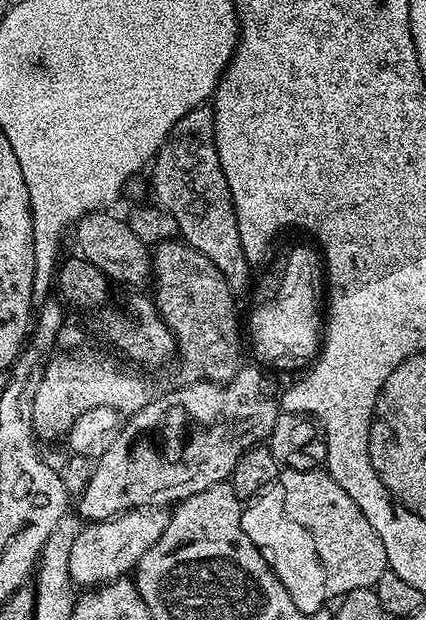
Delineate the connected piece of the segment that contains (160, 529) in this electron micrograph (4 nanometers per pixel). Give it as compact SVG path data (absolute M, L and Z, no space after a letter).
M131 508L111 520L97 520L80 527L77 538L73 541L73 550L69 553L71 583L90 590L100 584L107 584L110 580L124 579L138 566L145 550L149 550L149 546L153 546L153 542L157 542L157 538L165 534L167 518L168 513L161 508Z

